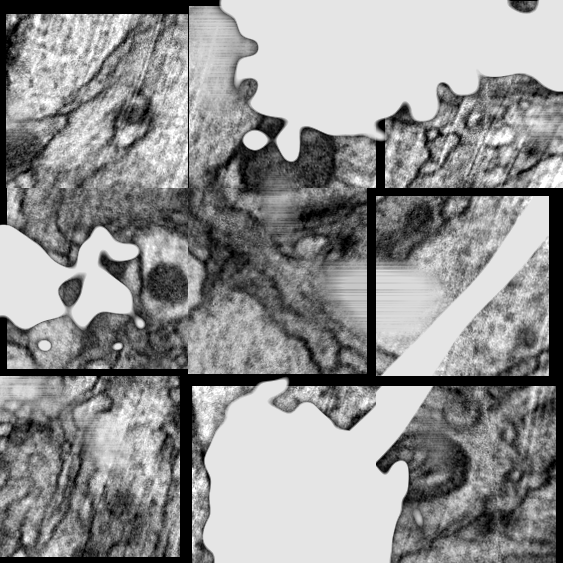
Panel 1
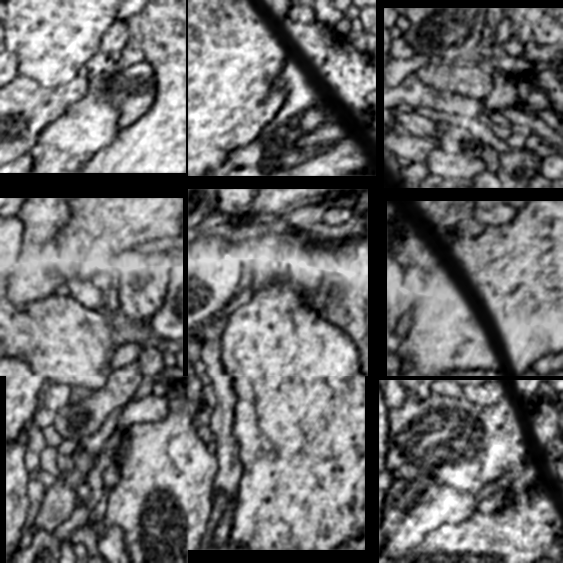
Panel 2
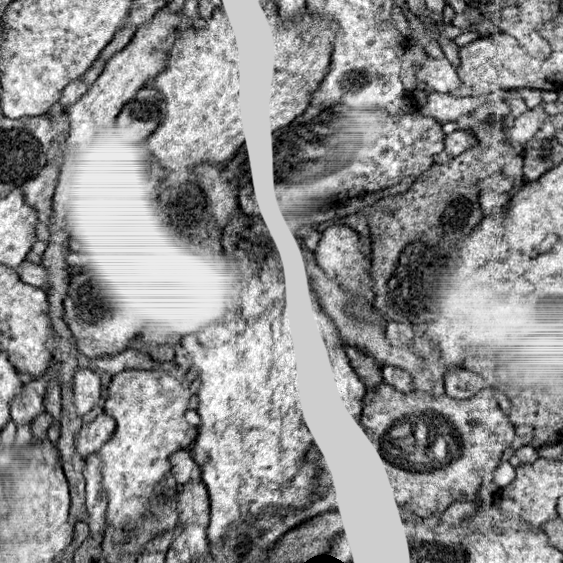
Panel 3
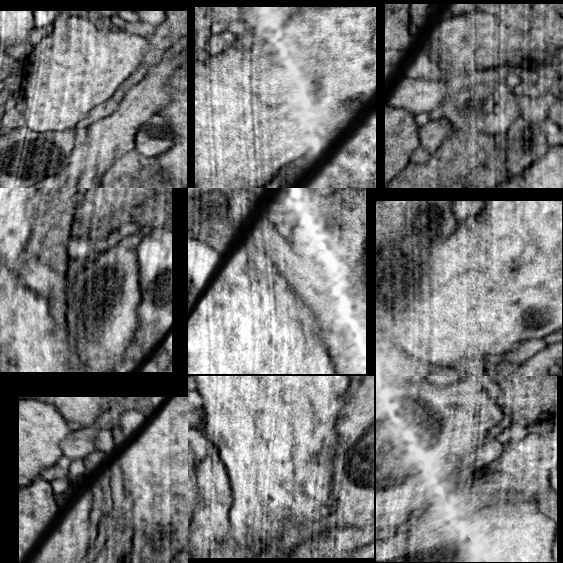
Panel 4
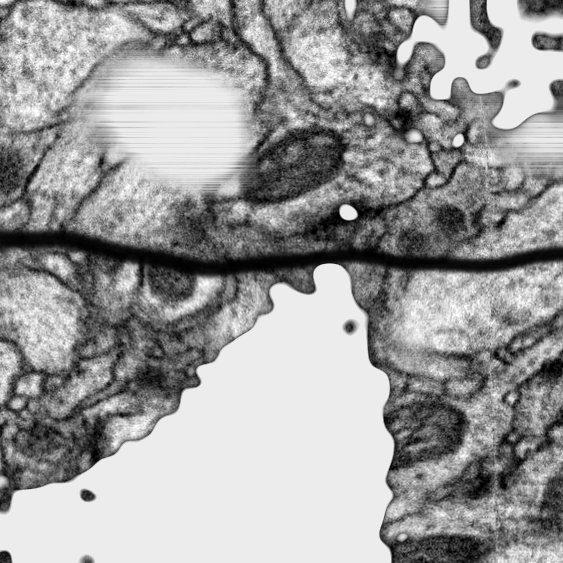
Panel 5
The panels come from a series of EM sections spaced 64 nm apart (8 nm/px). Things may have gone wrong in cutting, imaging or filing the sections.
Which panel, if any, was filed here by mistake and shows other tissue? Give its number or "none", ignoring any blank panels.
none

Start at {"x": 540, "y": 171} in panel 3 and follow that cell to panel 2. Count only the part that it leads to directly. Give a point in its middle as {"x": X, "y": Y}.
{"x": 516, "y": 168}

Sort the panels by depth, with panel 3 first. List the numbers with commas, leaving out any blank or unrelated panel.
3, 4, 1, 5, 2

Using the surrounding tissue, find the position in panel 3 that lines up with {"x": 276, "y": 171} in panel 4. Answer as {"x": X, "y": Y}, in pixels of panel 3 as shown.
{"x": 239, "y": 147}

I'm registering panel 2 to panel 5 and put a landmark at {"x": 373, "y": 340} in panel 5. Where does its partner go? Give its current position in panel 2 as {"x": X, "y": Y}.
{"x": 406, "y": 344}

